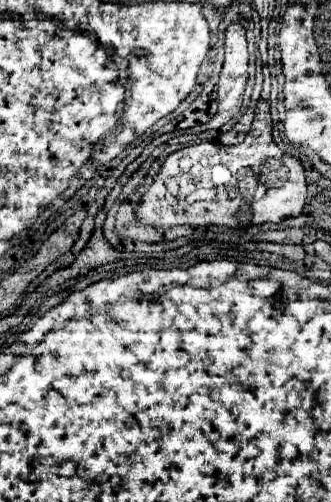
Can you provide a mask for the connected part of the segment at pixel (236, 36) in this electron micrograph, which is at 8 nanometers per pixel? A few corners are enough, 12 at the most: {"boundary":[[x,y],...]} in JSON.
{"boundary":[[240,21],[226,29],[226,59],[218,81],[218,111],[186,129],[220,129],[240,113],[248,81],[246,33]]}

